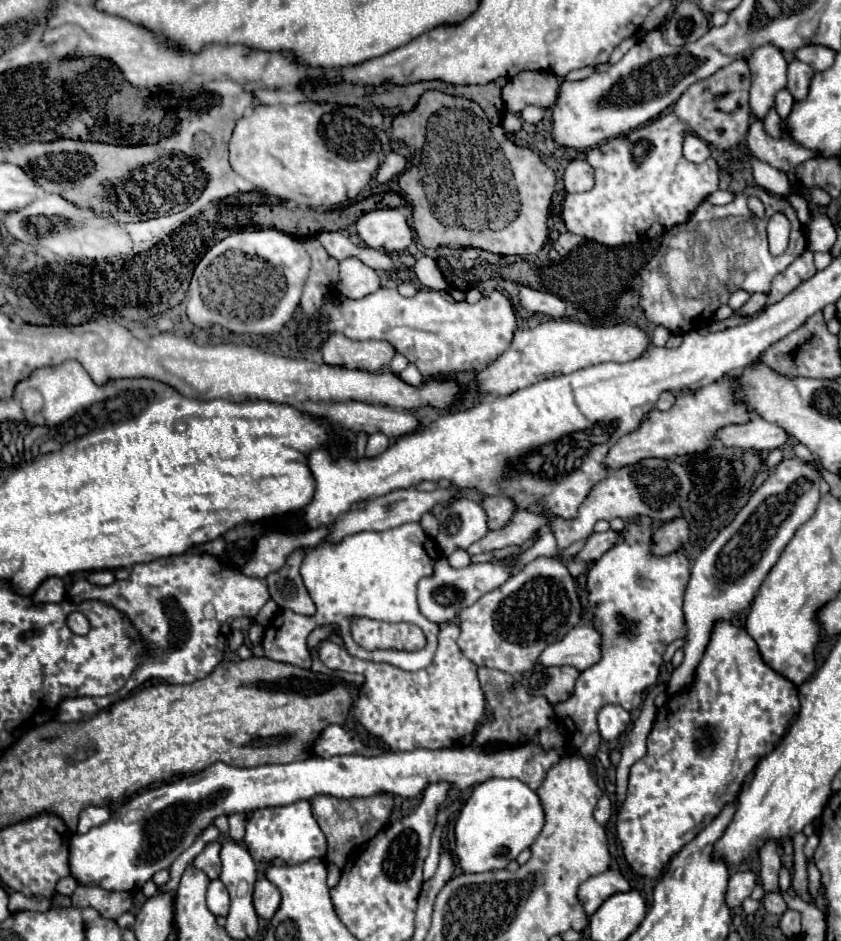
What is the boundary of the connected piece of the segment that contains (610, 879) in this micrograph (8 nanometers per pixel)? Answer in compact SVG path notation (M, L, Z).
M608 868L606 872L596 874L580 884L578 900L580 900L586 916L592 916L608 896L612 896L616 892L624 892L624 890L630 890L630 884L626 882L626 878L618 870Z

